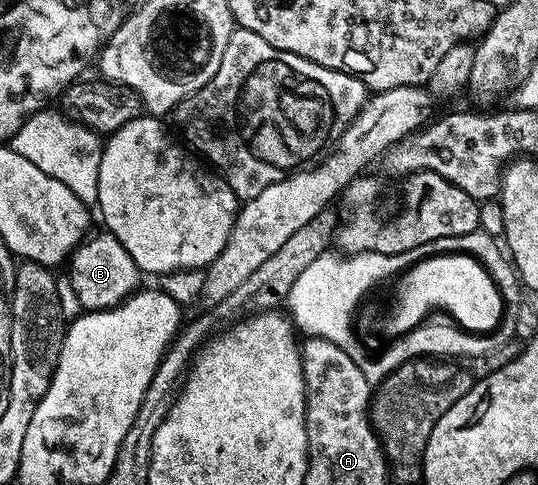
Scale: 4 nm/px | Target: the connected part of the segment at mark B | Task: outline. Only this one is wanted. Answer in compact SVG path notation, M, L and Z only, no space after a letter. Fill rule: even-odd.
M105 229L99 231L99 235L91 234L83 238L68 259L70 287L74 290L83 312L103 311L114 307L118 303L123 303L140 287L138 283L140 272L136 261L132 261L128 249L124 249L124 245L120 245L118 238L111 235L109 231Z

